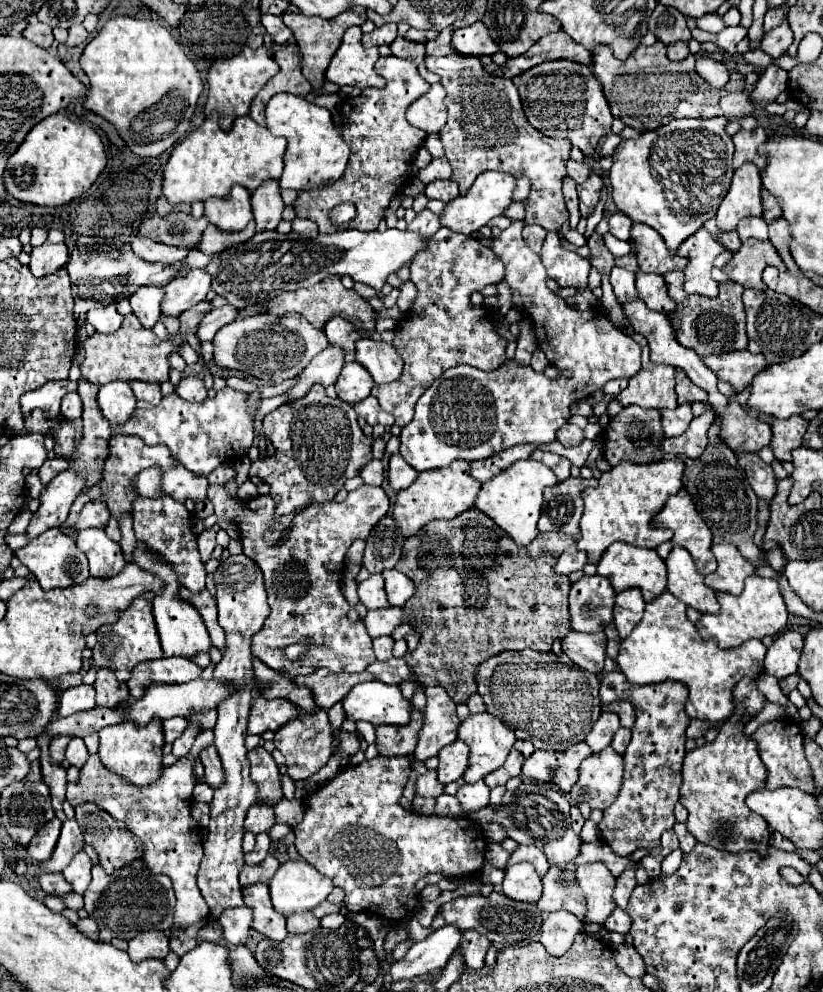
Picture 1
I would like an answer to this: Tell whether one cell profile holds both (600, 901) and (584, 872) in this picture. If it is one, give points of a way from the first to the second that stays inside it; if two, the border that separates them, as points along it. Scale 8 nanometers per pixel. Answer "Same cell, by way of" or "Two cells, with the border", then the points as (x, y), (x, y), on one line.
Same cell, by way of (599, 887)

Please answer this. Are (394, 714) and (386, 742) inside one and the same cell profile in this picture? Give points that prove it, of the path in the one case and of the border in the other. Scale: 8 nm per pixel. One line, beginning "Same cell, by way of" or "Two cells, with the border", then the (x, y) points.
Two cells, with the border (376, 727), (380, 725), (390, 727), (403, 726), (409, 724), (411, 720), (411, 713), (413, 707)

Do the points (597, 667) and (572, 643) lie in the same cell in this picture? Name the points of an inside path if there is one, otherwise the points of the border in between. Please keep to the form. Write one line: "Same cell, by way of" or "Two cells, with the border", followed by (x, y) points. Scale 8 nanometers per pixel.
Same cell, by way of (587, 664)

